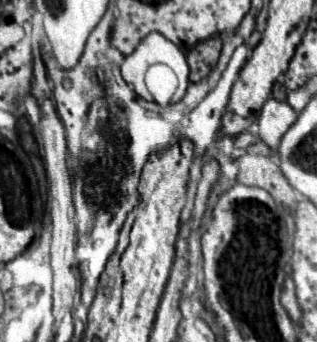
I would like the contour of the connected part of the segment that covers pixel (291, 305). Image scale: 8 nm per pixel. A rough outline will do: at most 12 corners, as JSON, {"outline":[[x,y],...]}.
{"outline":[[292,277],[282,287],[282,305],[294,321],[300,323]]}

